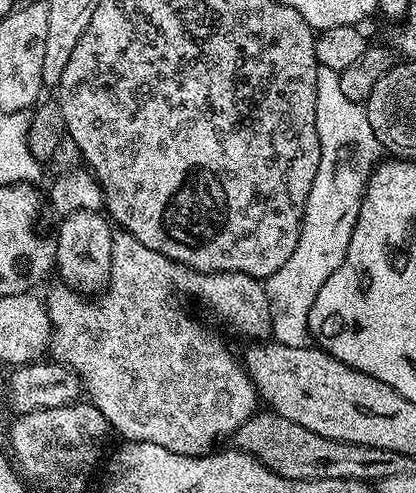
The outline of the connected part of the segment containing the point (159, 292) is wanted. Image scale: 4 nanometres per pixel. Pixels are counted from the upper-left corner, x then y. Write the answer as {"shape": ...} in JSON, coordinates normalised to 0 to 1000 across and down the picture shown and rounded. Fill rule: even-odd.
{"shape":[[[276,471],[267,477],[267,560],[252,586],[236,598],[231,613],[207,613],[207,602],[192,600],[183,590],[149,578],[135,576],[115,596],[108,596],[108,619],[113,639],[123,651],[123,686],[118,700],[118,718],[130,732],[161,748],[180,753],[188,763],[197,789],[214,801],[214,813],[221,824],[231,824],[252,844],[252,852],[267,862],[269,874],[279,882],[288,880],[296,892],[305,897],[356,897],[358,901],[387,901],[387,909],[406,909],[406,917],[428,921],[466,921],[486,925],[510,911],[507,905],[524,888],[563,882],[567,872],[589,860],[606,840],[615,838],[618,801],[613,783],[603,775],[603,761],[584,742],[536,704],[536,694],[526,686],[514,686],[498,669],[486,669],[445,631],[430,623],[430,613],[421,606],[421,588],[430,596],[462,596],[469,604],[498,604],[498,621],[526,645],[538,645],[546,653],[558,653],[579,675],[603,690],[632,690],[651,677],[651,635],[647,633],[647,600],[642,582],[630,570],[589,552],[512,552],[510,556],[488,556],[478,548],[457,548],[413,523],[399,523],[387,511],[373,511],[368,503],[353,503],[339,495],[317,475],[303,471]]]}

